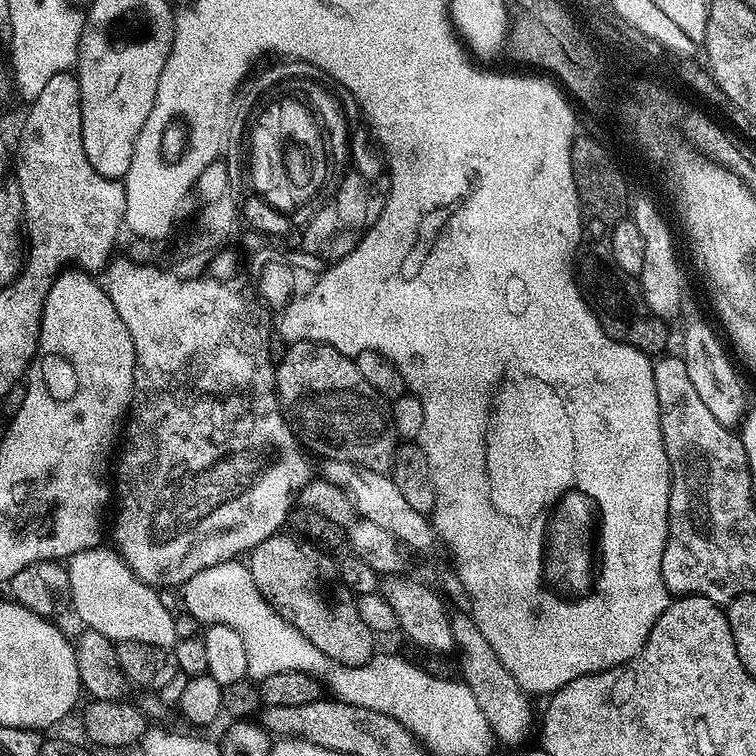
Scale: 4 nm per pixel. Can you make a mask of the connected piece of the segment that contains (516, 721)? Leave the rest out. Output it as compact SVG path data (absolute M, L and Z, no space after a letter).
M453 615L452 642L455 655L460 655L460 672L464 685L474 694L474 702L478 702L478 710L486 714L486 722L495 734L497 741L503 744L520 744L528 735L533 735L534 720L532 724L532 704L529 693L518 686L518 682L502 666L502 658L494 654L494 646L486 642L482 630L472 620L471 615Z

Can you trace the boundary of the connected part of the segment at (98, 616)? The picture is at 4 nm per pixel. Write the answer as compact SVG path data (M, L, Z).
M104 547L83 548L68 557L66 567L70 574L71 611L76 611L76 616L84 628L98 630L98 634L106 634L106 638L113 642L150 642L150 646L175 649L178 639L176 620L172 617L171 610L164 605L164 600L160 597L163 595L151 584L137 578L115 547Z

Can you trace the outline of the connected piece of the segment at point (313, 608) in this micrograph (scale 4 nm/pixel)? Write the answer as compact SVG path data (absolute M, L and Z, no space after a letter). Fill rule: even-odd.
M284 535L266 538L266 542L251 549L254 586L258 586L262 598L274 606L276 613L286 618L286 622L293 624L303 636L310 638L322 654L351 668L367 664L374 655L374 633L359 617L354 593L334 578L338 572L337 561L332 561L323 547L299 535Z

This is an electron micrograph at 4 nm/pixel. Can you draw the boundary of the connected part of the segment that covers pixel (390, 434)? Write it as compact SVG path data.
M298 340L287 345L285 357L280 364L275 365L276 370L276 397L280 399L280 410L284 413L284 419L288 425L296 433L296 439L309 453L317 452L317 457L326 460L341 460L342 462L354 462L358 466L362 466L366 470L374 470L385 474L392 471L392 459L396 457L396 449L398 447L398 437L394 430L394 422L392 421L392 405L385 400L382 394L378 394L378 390L374 390L374 386L370 386L370 382L366 382L366 378L362 378L362 374L358 374L358 366L355 359L351 356L344 356L332 344L321 344L318 340Z

